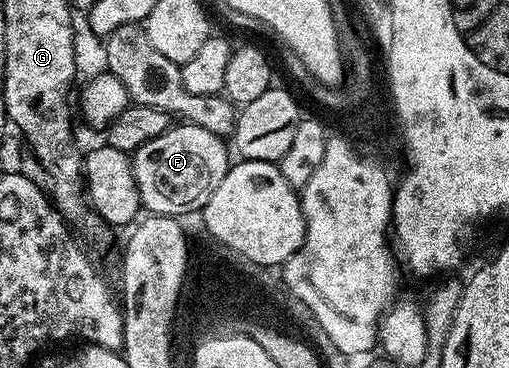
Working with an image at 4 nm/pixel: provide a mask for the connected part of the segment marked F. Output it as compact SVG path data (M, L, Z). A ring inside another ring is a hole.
M191 123L176 124L162 135L150 139L150 143L142 143L131 158L141 206L149 214L180 219L183 213L203 210L218 183L222 183L230 168L230 160L225 138L206 131L206 127Z

